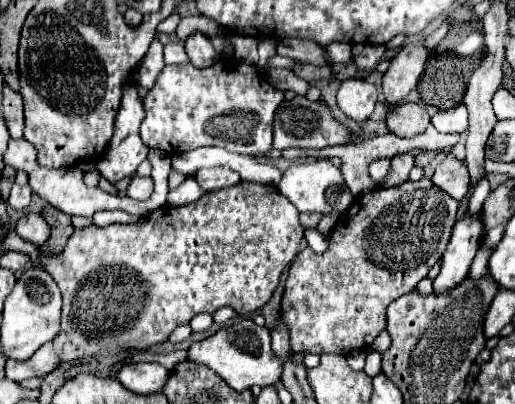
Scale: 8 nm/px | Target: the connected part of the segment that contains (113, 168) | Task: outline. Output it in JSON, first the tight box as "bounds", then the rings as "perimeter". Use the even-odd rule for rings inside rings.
{"bounds":[97,81,149,183],"perimeter":[[[129,81],[125,85],[125,91],[123,91],[123,99],[121,99],[121,107],[115,115],[115,133],[113,133],[113,139],[109,141],[107,149],[99,155],[99,163],[97,163],[97,169],[99,173],[111,181],[111,183],[117,183],[121,181],[123,177],[129,177],[137,171],[139,163],[147,159],[147,153],[149,149],[143,145],[141,137],[139,137],[139,125],[145,117],[145,111],[143,111],[143,103],[141,103],[141,97],[137,93],[137,85],[133,81]]]}

